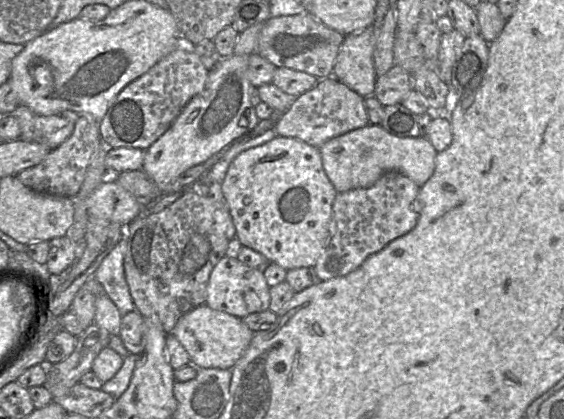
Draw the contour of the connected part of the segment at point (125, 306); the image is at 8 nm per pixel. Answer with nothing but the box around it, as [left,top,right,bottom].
[94,236,135,316]

